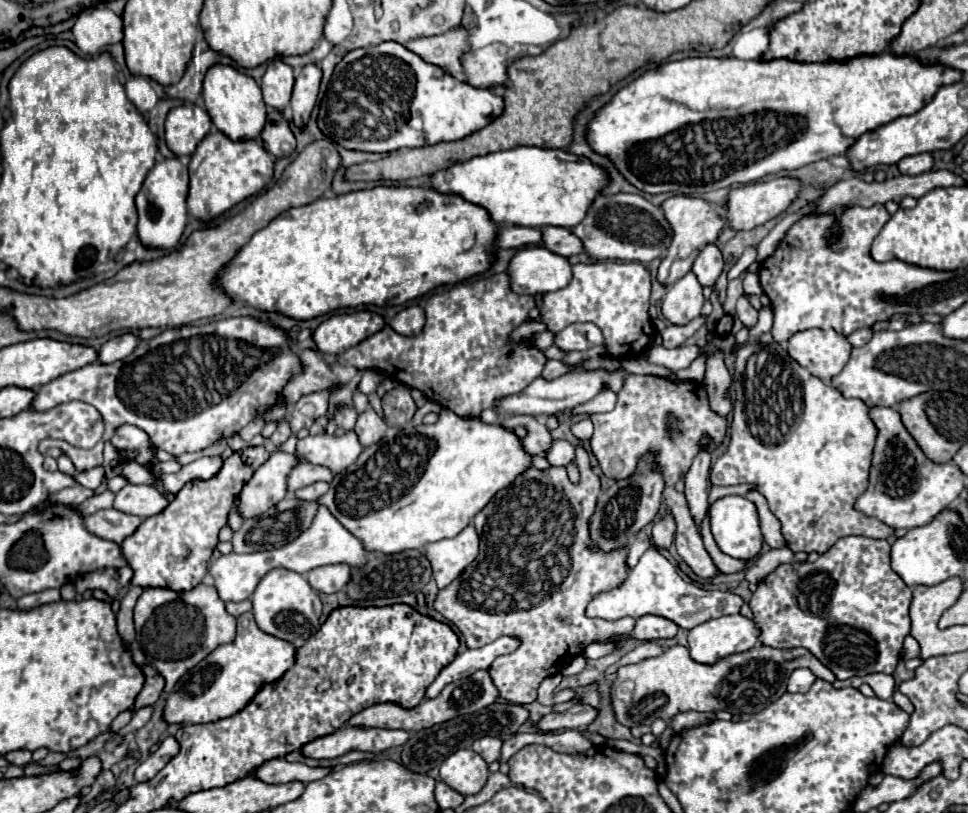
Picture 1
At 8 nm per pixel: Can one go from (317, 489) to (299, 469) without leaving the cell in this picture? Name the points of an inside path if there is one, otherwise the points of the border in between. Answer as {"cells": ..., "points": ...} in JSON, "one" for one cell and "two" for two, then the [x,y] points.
{"cells":"two","points":[[295,495],[295,493],[300,488],[304,488],[304,486],[311,486],[312,484],[314,484],[314,482],[326,481],[330,483]]}

